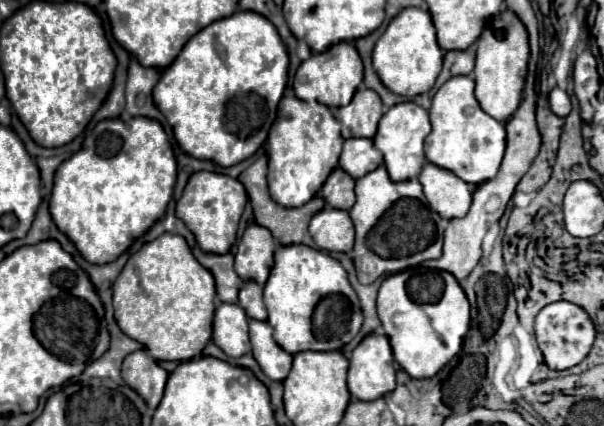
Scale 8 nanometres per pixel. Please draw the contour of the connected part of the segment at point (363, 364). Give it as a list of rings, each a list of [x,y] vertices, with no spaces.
[[[371,333],[353,349],[347,387],[361,401],[375,401],[395,389],[393,351],[385,335]]]

